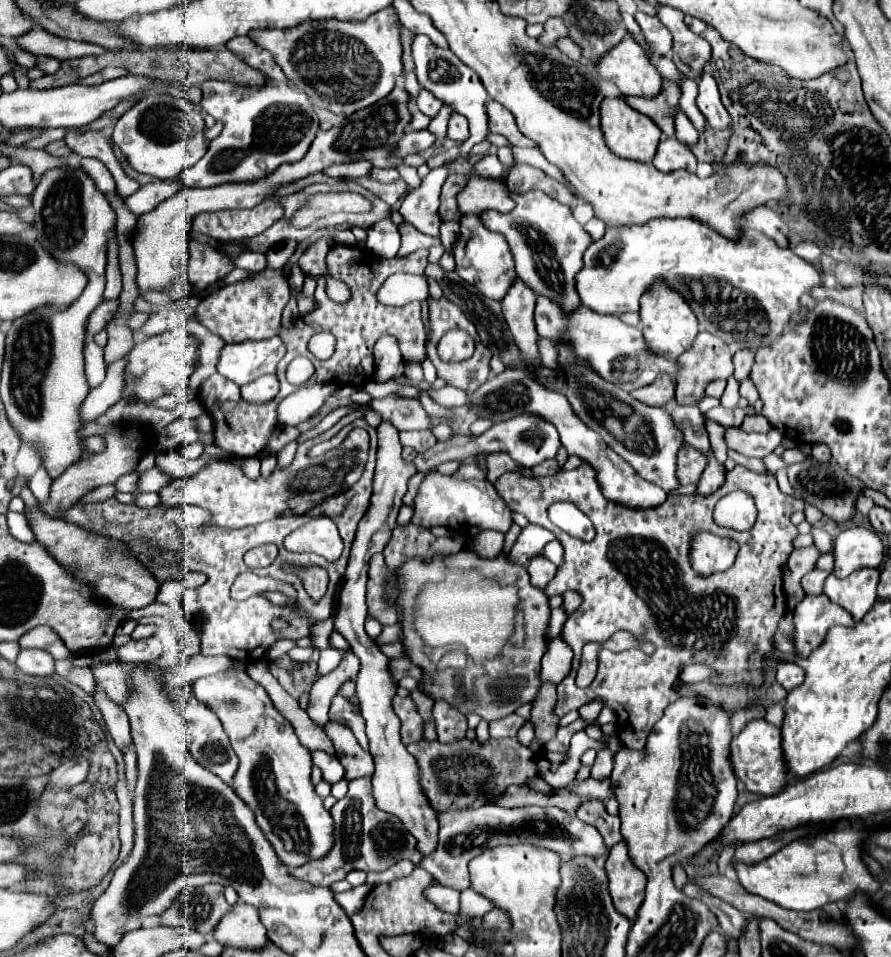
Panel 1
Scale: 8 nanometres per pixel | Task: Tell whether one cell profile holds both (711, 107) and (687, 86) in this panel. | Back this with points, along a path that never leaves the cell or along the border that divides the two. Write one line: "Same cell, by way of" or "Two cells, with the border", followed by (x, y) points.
Two cells, with the border (696, 80), (698, 85), (696, 94), (696, 106), (699, 108), (699, 111), (704, 115), (704, 118), (706, 119), (706, 124)

